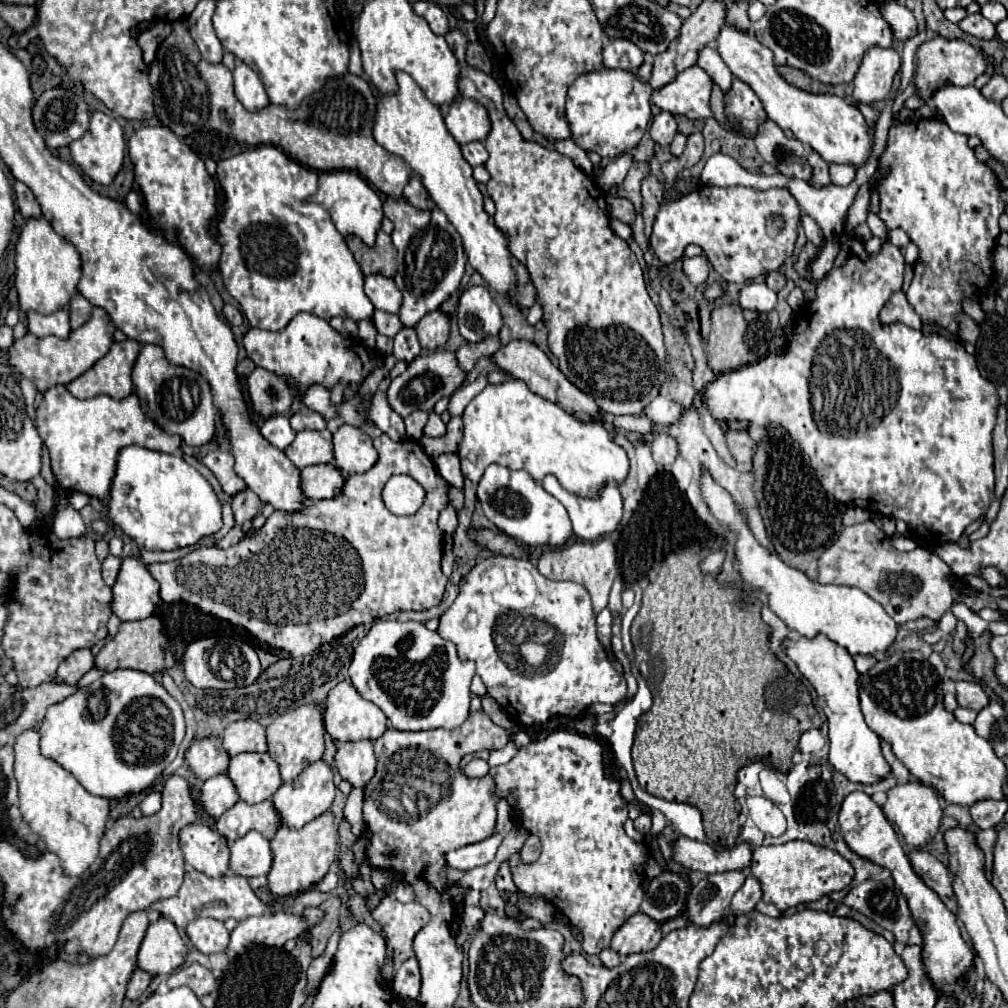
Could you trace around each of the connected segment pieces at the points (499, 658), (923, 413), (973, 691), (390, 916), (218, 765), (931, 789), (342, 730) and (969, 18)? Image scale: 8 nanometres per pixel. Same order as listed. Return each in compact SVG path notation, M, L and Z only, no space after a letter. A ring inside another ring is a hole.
M490 556L480 560L460 582L460 594L454 604L440 616L438 634L452 640L462 660L474 660L476 674L482 678L488 694L512 716L520 726L544 724L548 718L566 714L578 716L596 702L618 704L626 698L626 680L608 660L596 632L596 614L588 590L578 582L550 580L538 572L530 560L512 556ZM508 638L526 638L530 642L546 642L546 658L542 664L530 664L522 658L520 646Z
M842 234L840 238L840 254L834 260L832 270L818 282L816 286L816 297L805 309L806 324L800 334L794 334L792 342L788 344L788 350L778 356L768 356L760 360L758 364L744 366L744 370L732 370L716 378L706 386L706 396L708 396L708 410L716 420L730 420L730 418L740 418L740 420L750 420L752 430L750 438L756 444L762 444L764 436L768 434L770 426L782 426L794 442L798 442L800 450L810 458L810 466L822 484L824 492L832 498L836 498L842 504L852 504L870 512L880 512L888 514L890 518L904 520L910 530L914 530L922 540L934 546L942 546L944 542L958 542L958 538L964 534L966 526L980 516L986 514L990 500L994 496L994 450L992 450L992 430L996 426L998 418L998 392L996 386L988 380L984 380L978 372L976 358L964 350L964 346L954 340L944 336L924 336L920 330L908 328L908 326L895 322L892 326L880 326L878 314L882 306L890 300L894 292L902 288L902 278L904 278L904 256L900 254L900 248L884 242L882 250L878 254L868 254L866 246L854 236L854 234Z
M956 682L956 698L962 708L970 708L974 712L988 706L988 696L976 682Z
M384 896L378 908L372 910L372 916L382 926L386 942L394 948L394 962L404 962L414 956L414 936L430 920L430 912L422 904L402 904L394 896Z
M216 736L192 740L190 748L186 750L186 760L200 780L208 780L212 776L224 774L230 766L230 756L222 746L222 740Z
M916 780L916 782L896 784L894 788L890 788L888 800L882 810L884 810L886 818L898 826L898 830L904 834L906 842L914 848L920 848L920 846L926 846L934 838L934 834L938 832L942 818L944 818L944 800L942 800L942 794L936 786Z
M340 682L340 686L330 690L328 700L326 700L324 720L326 720L326 730L330 738L334 740L334 744L348 744L348 742L358 742L358 740L374 742L388 730L384 712L376 704L364 700L350 682Z
M966 14L964 20L958 22L958 26L966 32L966 34L972 34L976 38L982 38L982 40L992 40L996 38L996 28L990 20L986 20L982 14Z

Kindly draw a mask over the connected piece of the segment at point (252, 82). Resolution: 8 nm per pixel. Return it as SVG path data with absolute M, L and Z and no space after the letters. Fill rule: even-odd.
M236 62L234 68L234 90L236 90L236 98L242 102L242 106L246 110L260 110L264 106L268 106L268 96L264 92L264 84L260 82L258 74L246 66L244 62Z

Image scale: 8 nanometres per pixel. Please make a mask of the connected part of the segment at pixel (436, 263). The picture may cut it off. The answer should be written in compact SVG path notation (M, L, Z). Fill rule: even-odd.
M400 196L388 198L384 202L384 216L394 224L392 242L398 250L398 272L394 276L394 282L404 294L398 316L404 326L412 328L420 322L422 316L438 310L440 304L458 290L468 260L462 250L460 234L448 222L442 210L414 208L404 196Z

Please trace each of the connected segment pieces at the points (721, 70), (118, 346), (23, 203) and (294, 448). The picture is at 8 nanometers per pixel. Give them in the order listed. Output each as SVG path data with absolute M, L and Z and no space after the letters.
M704 46L698 52L698 66L712 78L714 84L720 86L720 90L726 94L732 86L732 72L728 70L728 66L722 62L722 58L716 54L714 46Z
M126 338L124 342L114 342L110 352L98 360L88 372L68 384L68 390L76 398L94 398L98 394L108 394L116 400L132 394L132 368L142 346L136 340Z
M16 180L16 182L14 182L14 192L16 192L18 208L20 208L20 212L22 212L24 218L36 218L36 216L42 214L42 212L40 212L40 204L36 202L32 190L30 190L26 184L22 184L22 182Z
M304 430L296 434L296 440L292 446L288 446L286 456L292 460L294 466L300 470L312 464L330 464L334 462L334 450L332 450L332 432L312 432Z

